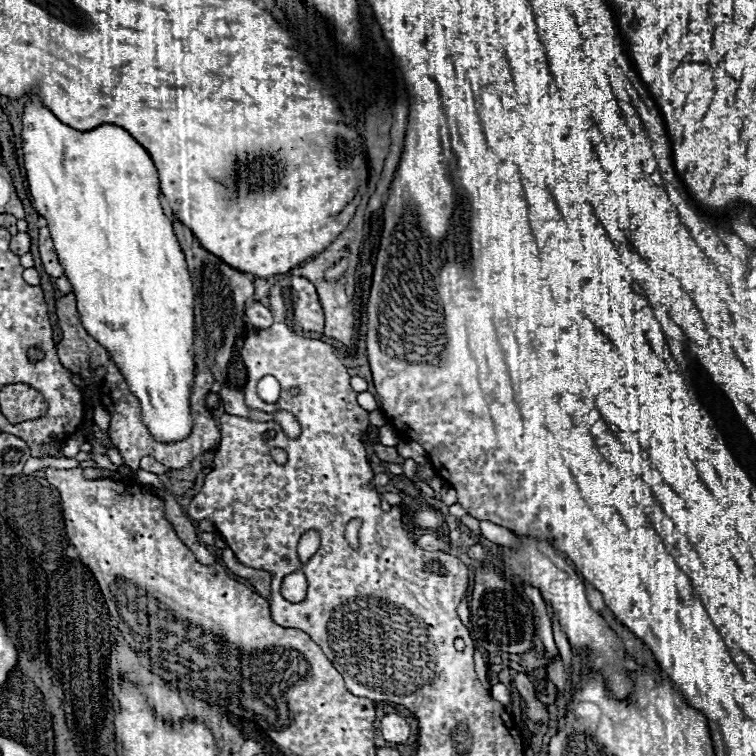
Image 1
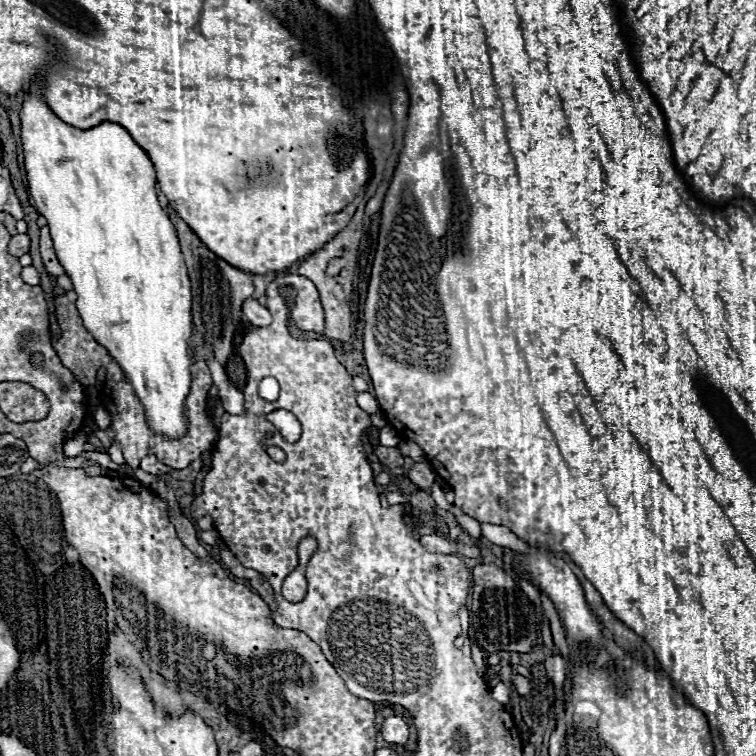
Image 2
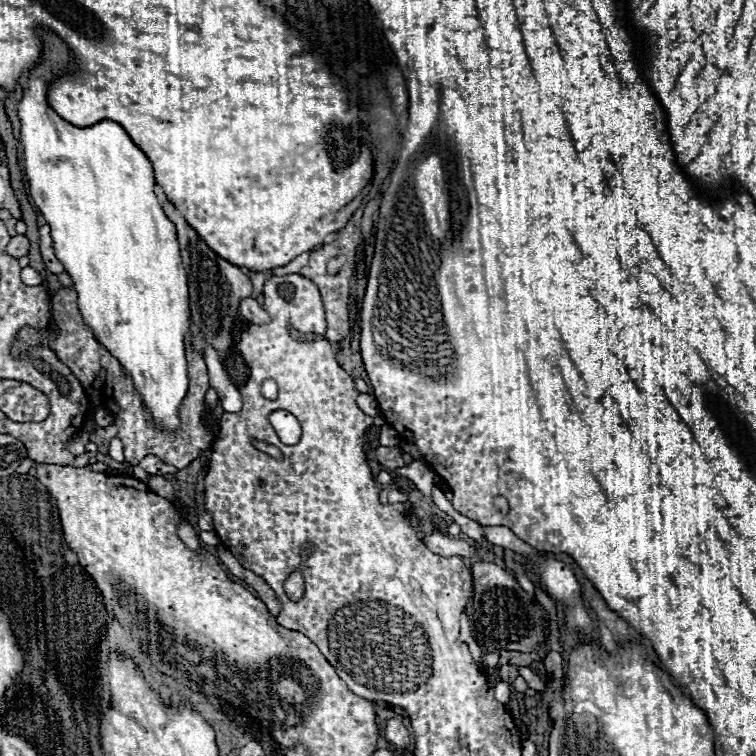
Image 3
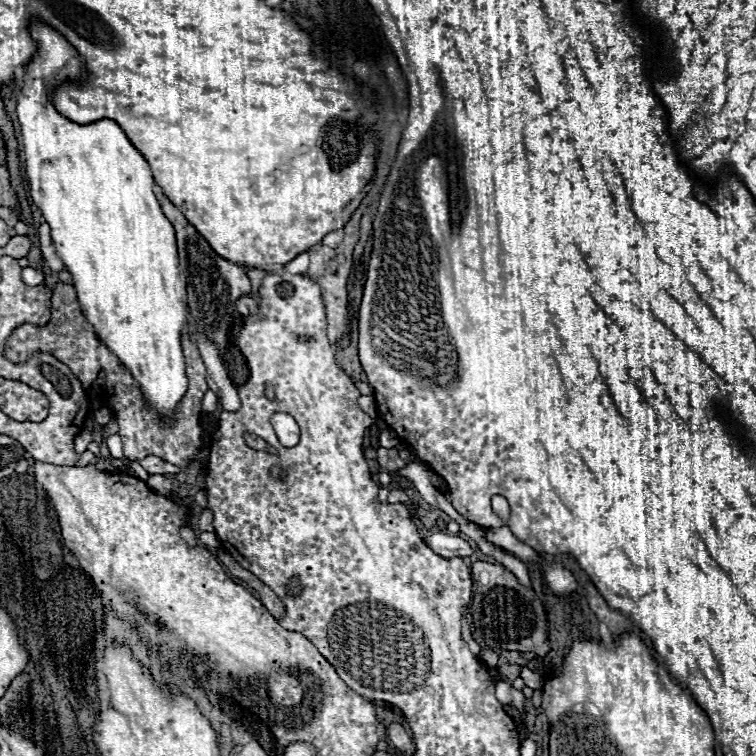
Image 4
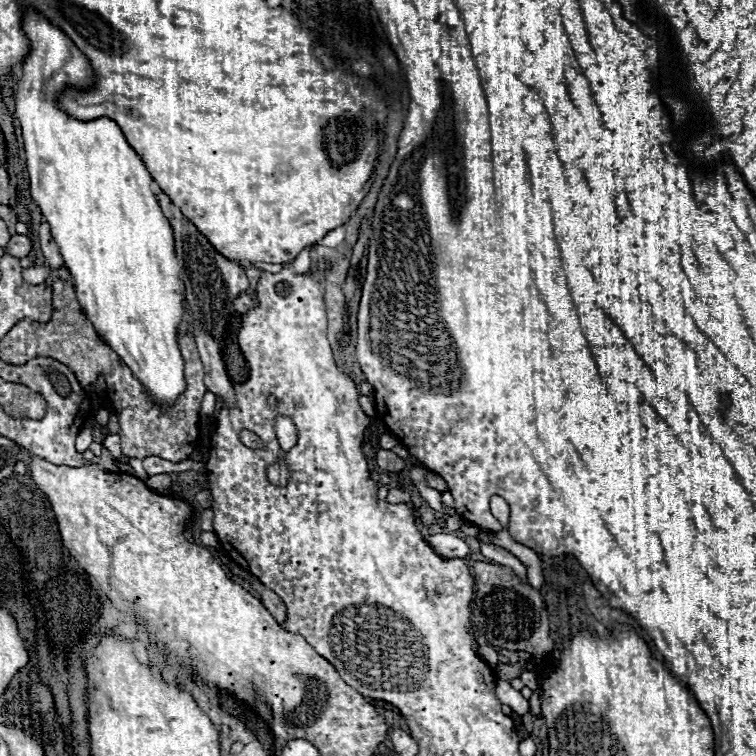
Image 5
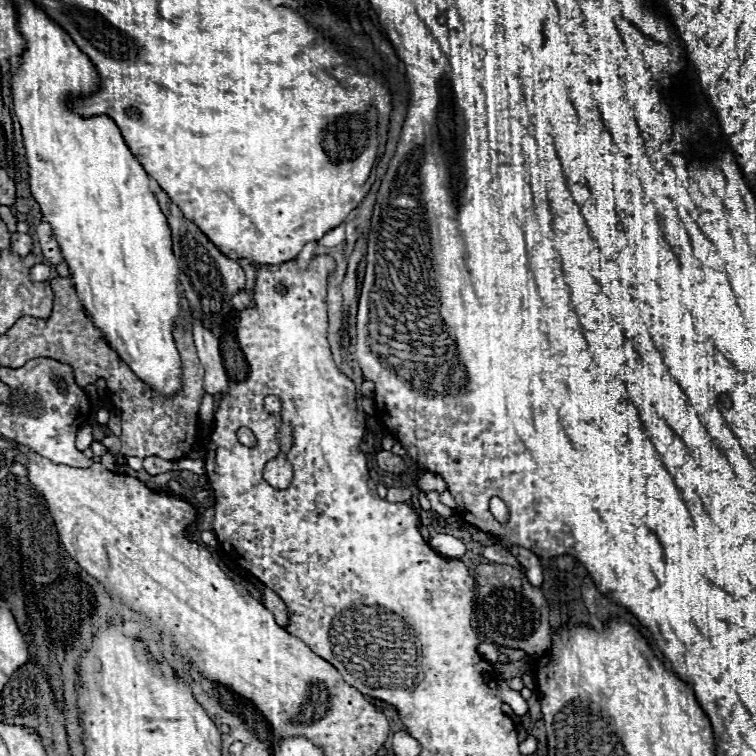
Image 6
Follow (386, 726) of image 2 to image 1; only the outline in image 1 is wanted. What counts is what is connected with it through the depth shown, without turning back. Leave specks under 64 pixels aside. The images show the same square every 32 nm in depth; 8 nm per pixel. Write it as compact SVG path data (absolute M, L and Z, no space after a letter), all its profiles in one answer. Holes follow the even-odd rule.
M386 714L380 722L380 730L388 742L398 742L398 744L406 742L408 734L410 734L408 722L398 714Z

